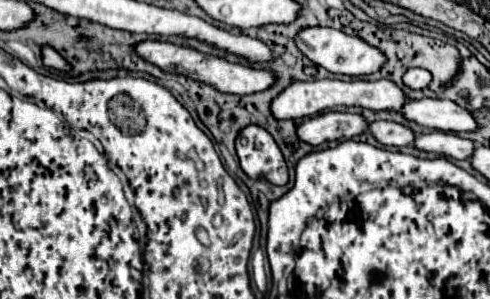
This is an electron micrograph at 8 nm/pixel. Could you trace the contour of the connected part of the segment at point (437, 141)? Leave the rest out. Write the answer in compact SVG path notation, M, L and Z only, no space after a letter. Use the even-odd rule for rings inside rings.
M432 131L432 133L420 133L414 137L414 147L426 153L438 153L442 157L452 157L452 159L470 159L474 151L474 143L456 135L456 133L442 133L442 131Z

